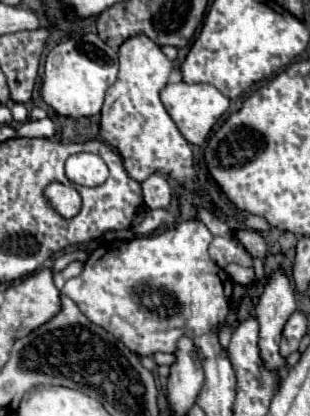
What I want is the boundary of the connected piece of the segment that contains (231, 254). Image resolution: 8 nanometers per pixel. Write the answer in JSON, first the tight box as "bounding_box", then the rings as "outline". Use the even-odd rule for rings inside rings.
{"bounding_box":[211,237,253,267],"outline":[[[215,237],[211,243],[211,259],[219,265],[225,267],[229,263],[237,263],[243,267],[253,267],[251,255],[237,245],[231,237]]]}

